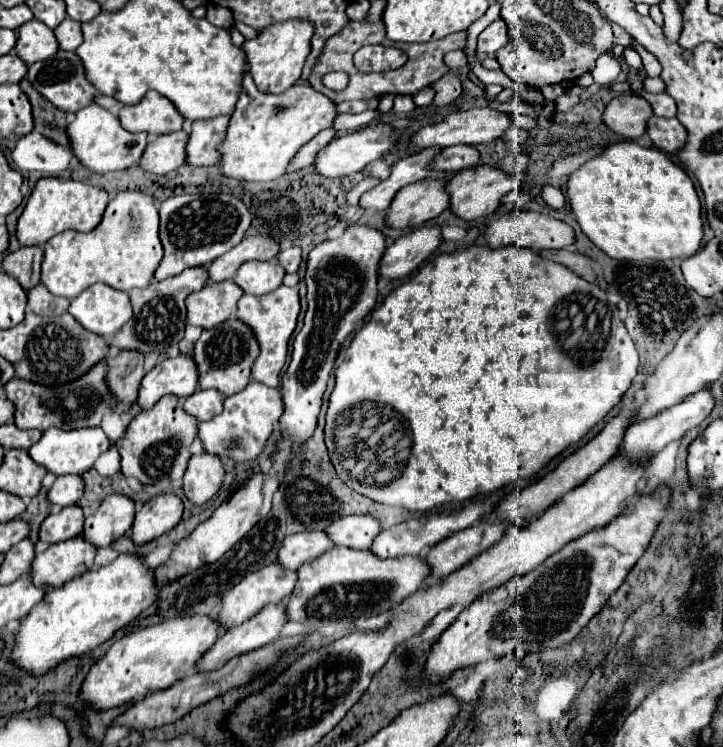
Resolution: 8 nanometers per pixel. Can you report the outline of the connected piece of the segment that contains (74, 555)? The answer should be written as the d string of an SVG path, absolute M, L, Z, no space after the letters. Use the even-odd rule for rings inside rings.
M80 535L50 545L46 551L36 553L30 567L30 579L36 587L62 587L66 581L86 573L94 565L94 555L96 547L86 543Z

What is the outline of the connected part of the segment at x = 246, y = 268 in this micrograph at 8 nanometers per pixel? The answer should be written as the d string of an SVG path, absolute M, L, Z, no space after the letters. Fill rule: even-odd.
M248 261L240 265L234 281L248 295L264 295L282 285L284 273L276 261Z

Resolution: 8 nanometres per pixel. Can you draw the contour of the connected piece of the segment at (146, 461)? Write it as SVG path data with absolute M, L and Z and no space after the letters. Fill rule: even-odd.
M164 395L152 409L140 411L128 425L126 435L116 443L122 457L124 477L136 477L144 485L154 485L156 481L168 477L170 481L182 479L186 463L190 459L188 447L196 439L198 421L178 405L178 399Z

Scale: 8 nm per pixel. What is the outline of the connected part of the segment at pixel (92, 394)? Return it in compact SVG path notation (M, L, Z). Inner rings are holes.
M104 363L92 367L84 377L66 383L62 387L46 387L36 385L24 379L10 379L4 385L6 397L14 403L14 423L20 429L38 429L44 431L52 425L60 429L80 429L80 427L98 427L104 413L114 411L114 399L106 385L106 369Z

